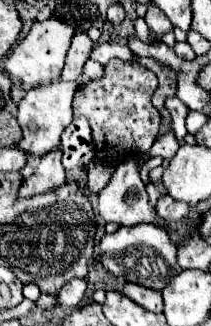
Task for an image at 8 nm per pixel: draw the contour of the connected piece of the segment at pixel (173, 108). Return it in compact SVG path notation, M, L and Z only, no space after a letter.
M171 96L171 98L165 98L165 108L171 112L173 116L173 130L175 130L175 136L177 140L181 140L187 130L185 130L185 116L189 112L189 108L177 98L177 96Z

